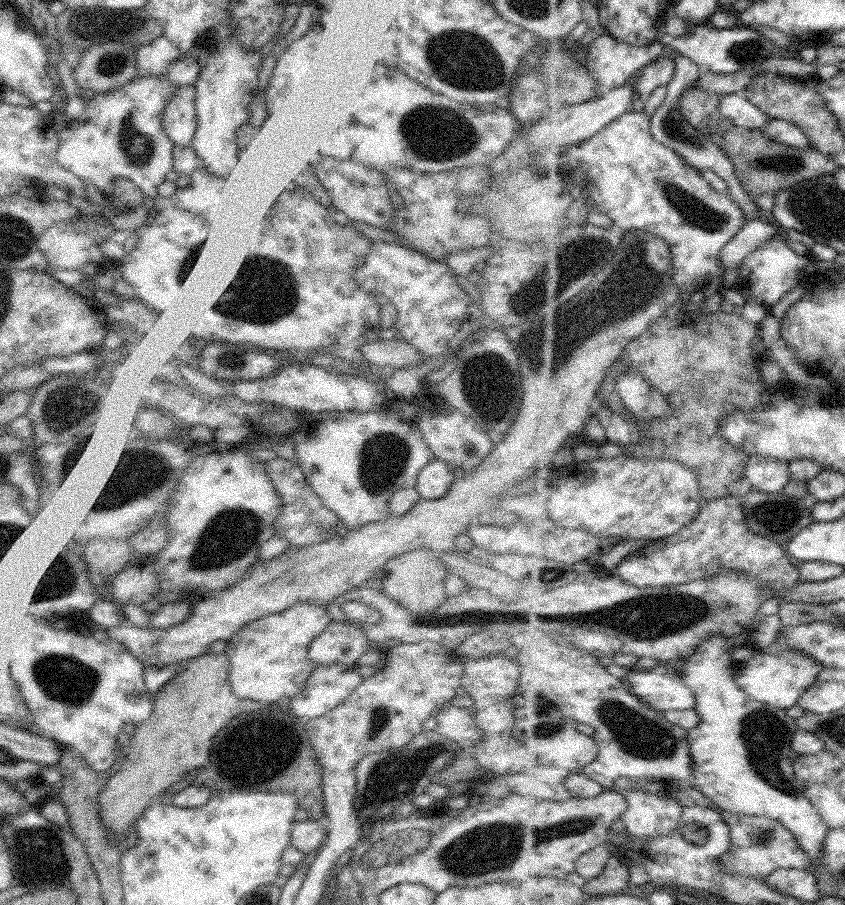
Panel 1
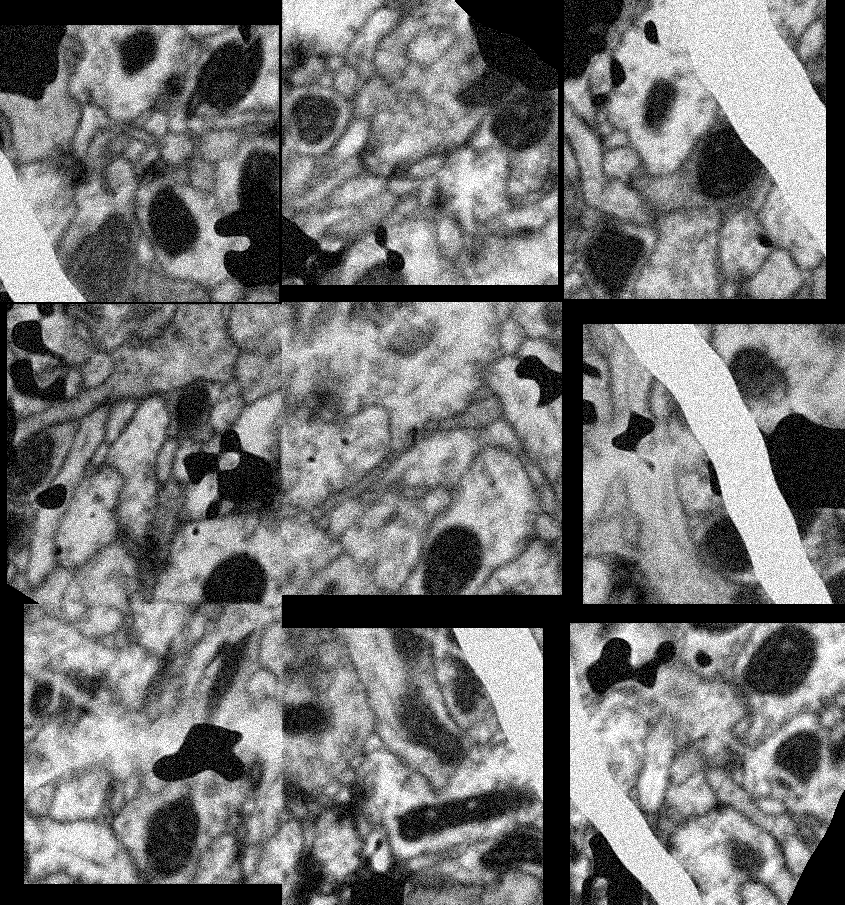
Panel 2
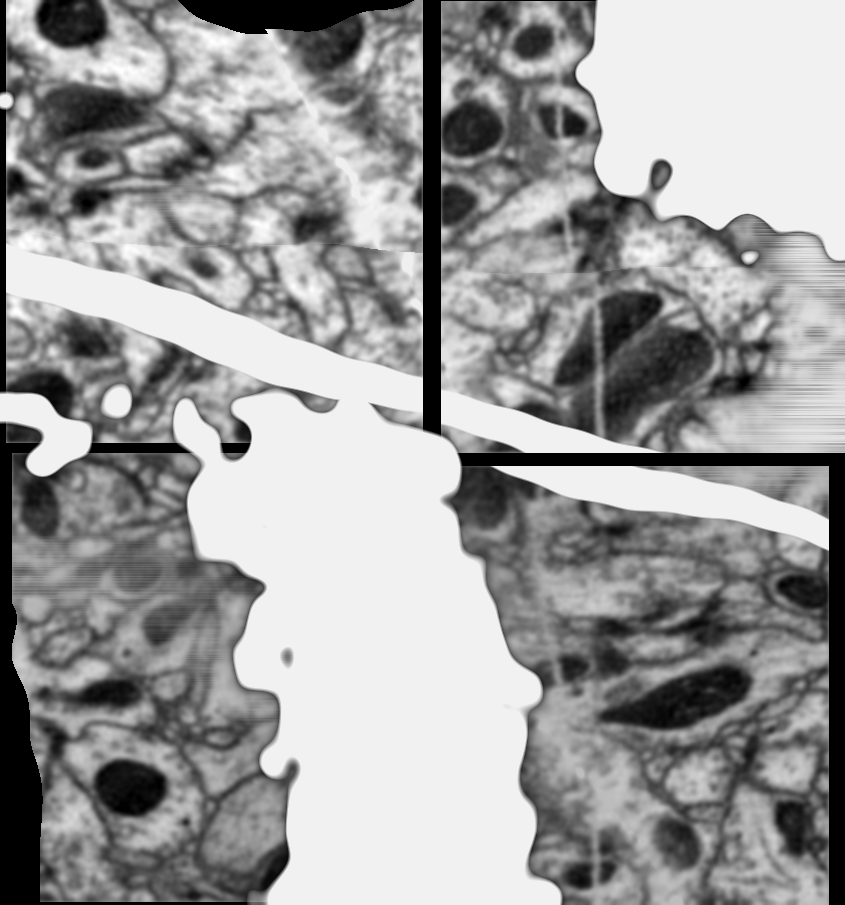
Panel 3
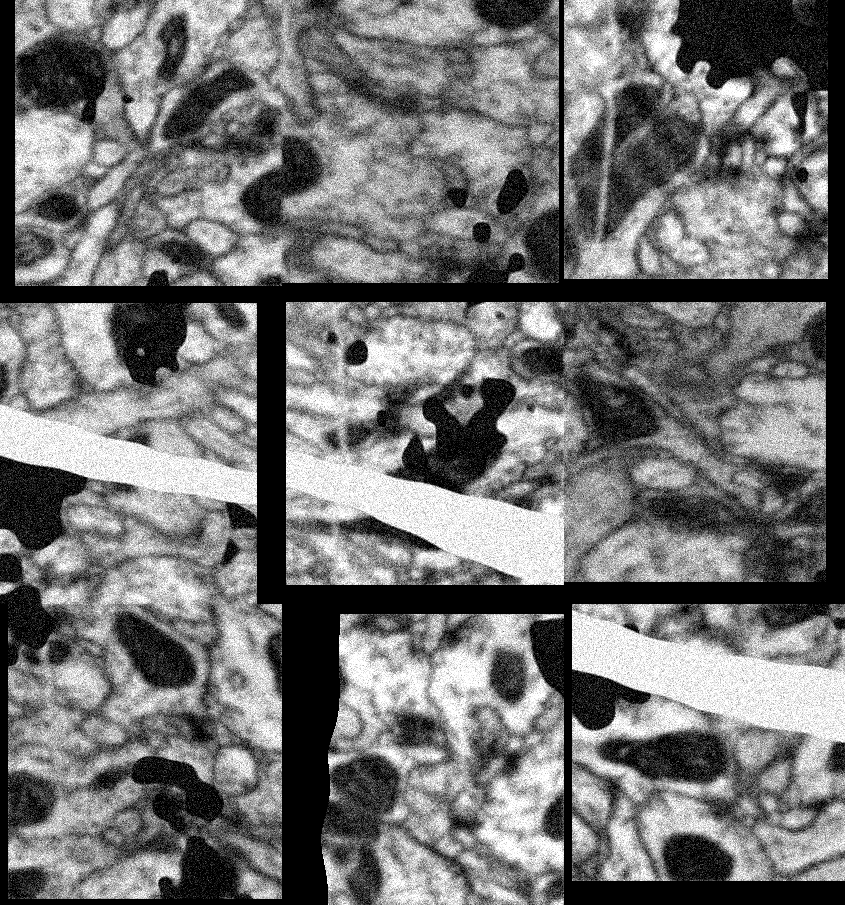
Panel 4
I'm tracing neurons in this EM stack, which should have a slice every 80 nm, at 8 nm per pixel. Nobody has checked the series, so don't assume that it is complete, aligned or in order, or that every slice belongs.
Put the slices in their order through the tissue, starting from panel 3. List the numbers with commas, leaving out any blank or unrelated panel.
3, 4, 1, 2

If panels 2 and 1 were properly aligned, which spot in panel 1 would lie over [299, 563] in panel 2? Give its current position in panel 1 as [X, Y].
[519, 267]

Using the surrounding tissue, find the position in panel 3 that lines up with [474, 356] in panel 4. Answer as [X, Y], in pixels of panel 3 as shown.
[731, 584]

